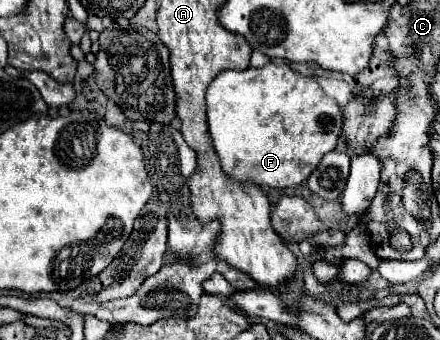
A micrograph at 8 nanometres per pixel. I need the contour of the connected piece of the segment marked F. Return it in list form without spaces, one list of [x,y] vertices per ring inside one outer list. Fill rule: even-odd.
[[[268,62],[262,68],[250,66],[246,70],[220,72],[206,92],[206,116],[224,172],[236,180],[254,180],[254,184],[270,188],[292,188],[302,184],[320,164],[322,156],[336,148],[342,128],[340,106],[324,94],[316,78],[302,76],[288,64],[276,62]]]

